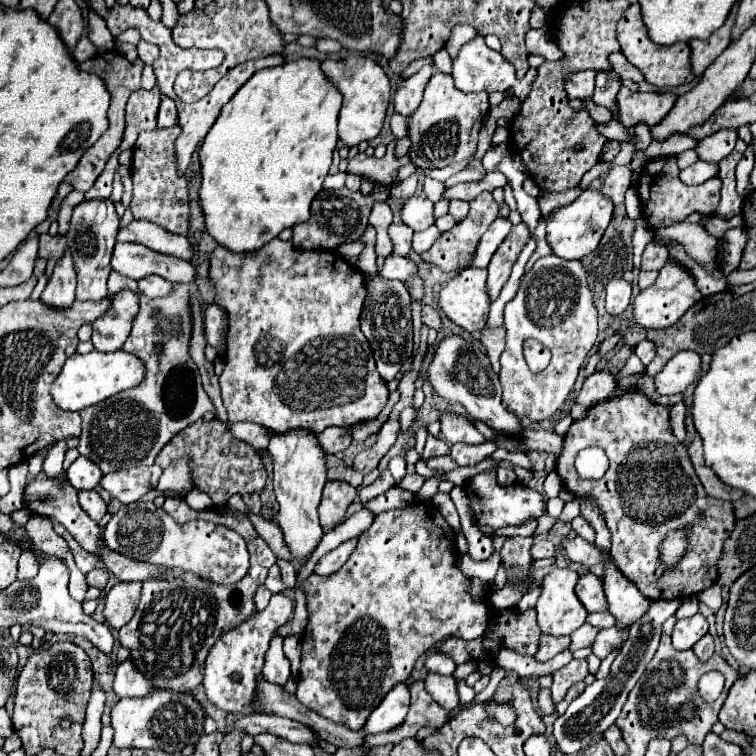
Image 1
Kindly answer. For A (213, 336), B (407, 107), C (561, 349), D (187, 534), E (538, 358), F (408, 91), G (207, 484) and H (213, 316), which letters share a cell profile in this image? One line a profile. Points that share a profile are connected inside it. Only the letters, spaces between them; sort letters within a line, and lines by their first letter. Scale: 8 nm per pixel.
A H
B F
C
D
E
G

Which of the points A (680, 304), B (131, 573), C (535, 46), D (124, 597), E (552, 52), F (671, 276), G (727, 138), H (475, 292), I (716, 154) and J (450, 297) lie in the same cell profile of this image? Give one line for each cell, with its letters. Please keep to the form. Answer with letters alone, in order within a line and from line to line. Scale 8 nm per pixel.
A F
B
C E
D
G I
H J

